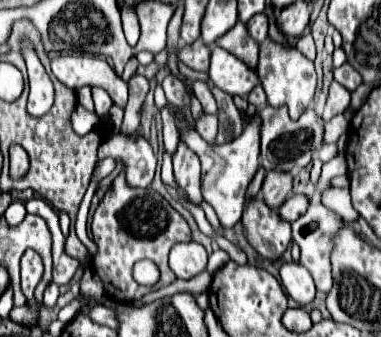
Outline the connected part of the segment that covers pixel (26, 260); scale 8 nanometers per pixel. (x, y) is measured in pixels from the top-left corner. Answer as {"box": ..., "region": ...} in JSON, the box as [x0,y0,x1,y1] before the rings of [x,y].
{"box":[20,250,42,297],"region":[[[26,250],[20,260],[20,274],[22,274],[22,292],[24,296],[34,297],[36,284],[42,278],[42,260],[34,250]]]}

